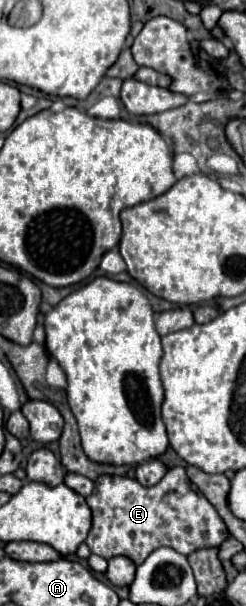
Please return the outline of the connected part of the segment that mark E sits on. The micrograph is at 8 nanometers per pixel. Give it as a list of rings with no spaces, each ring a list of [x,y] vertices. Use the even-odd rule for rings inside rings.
[[[172,467],[164,479],[152,487],[144,487],[130,477],[100,475],[86,503],[92,509],[92,529],[86,545],[104,559],[124,555],[140,565],[160,545],[190,555],[198,549],[220,547],[230,535],[212,503],[192,487],[184,467]]]

